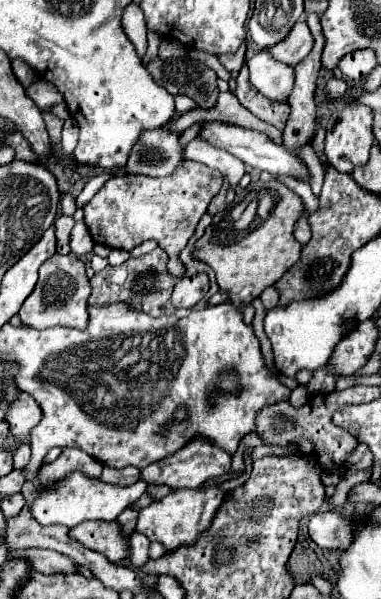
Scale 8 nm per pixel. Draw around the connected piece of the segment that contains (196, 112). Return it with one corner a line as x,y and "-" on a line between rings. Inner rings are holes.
230,91
220,92
217,103
213,108
197,108
185,112
168,126
173,131
181,132
196,122
213,120
228,121
247,129
258,129
258,131
264,131
272,141
276,141
276,143
283,142
282,131
258,119
258,117
243,107
237,97

